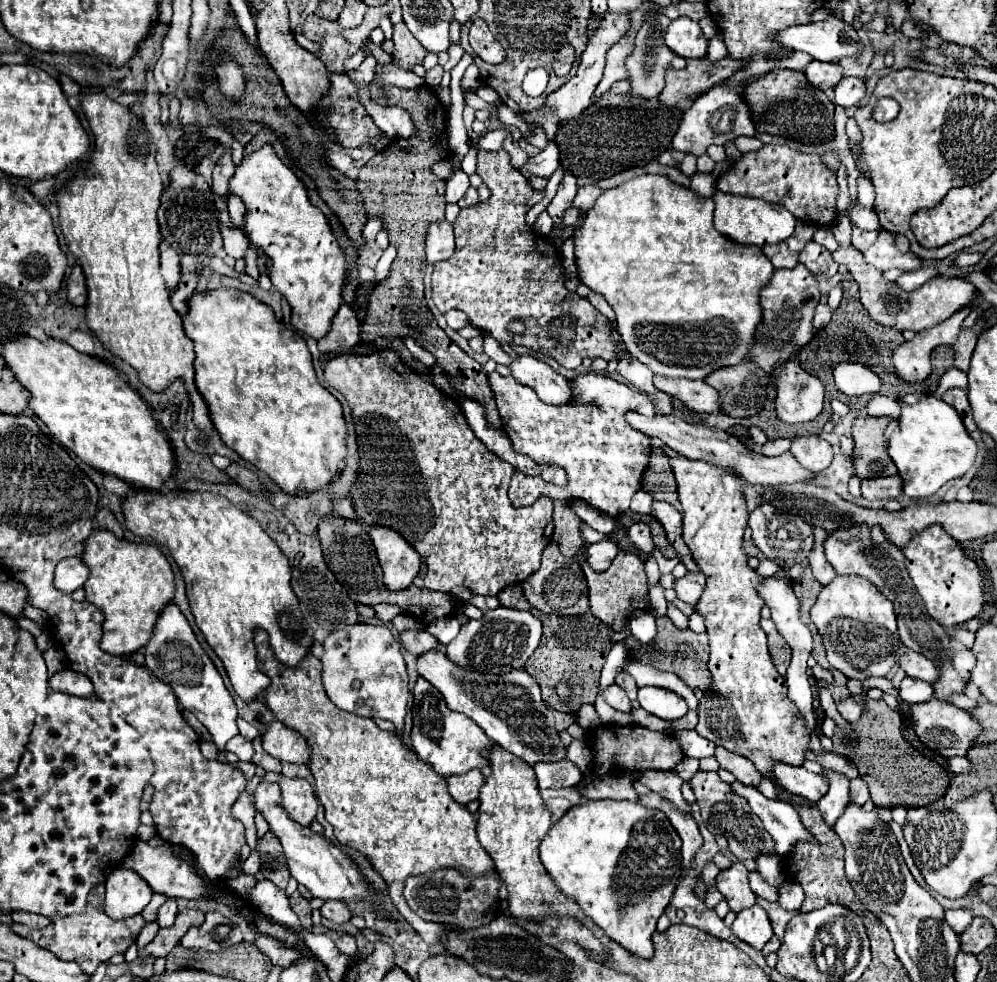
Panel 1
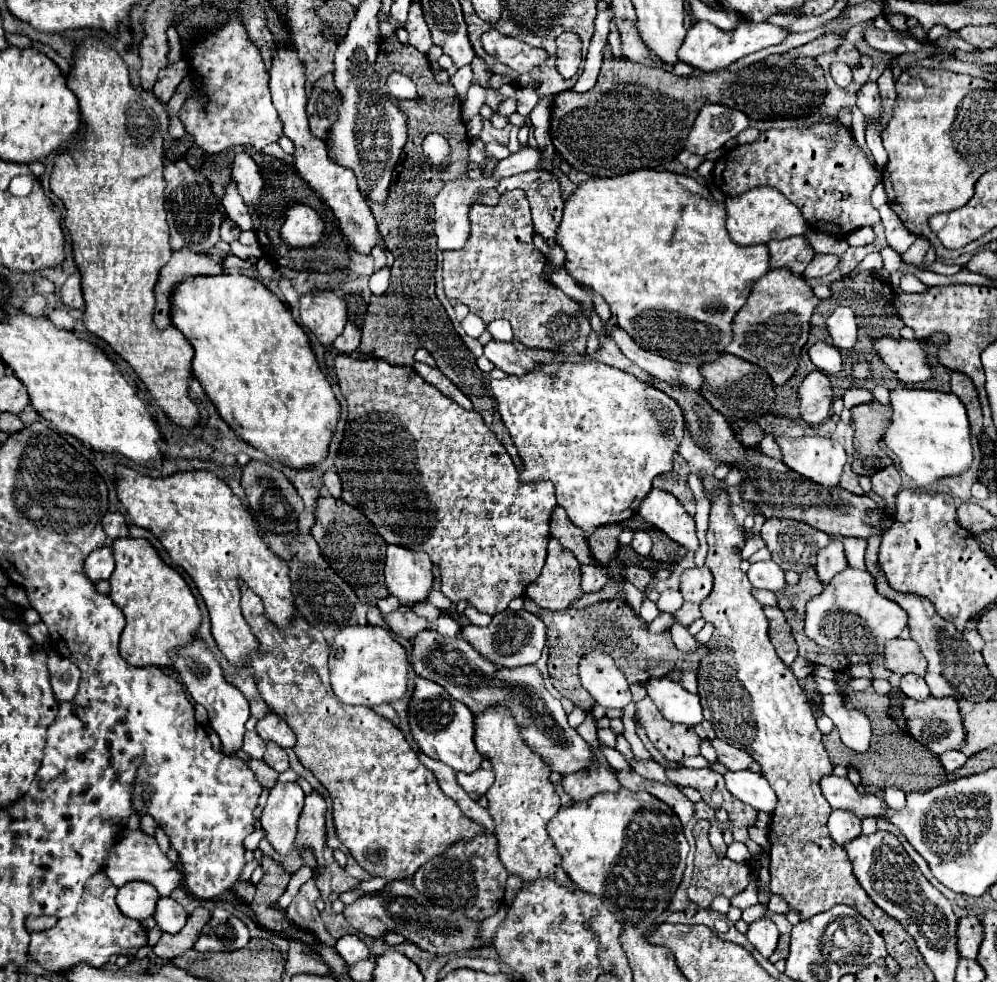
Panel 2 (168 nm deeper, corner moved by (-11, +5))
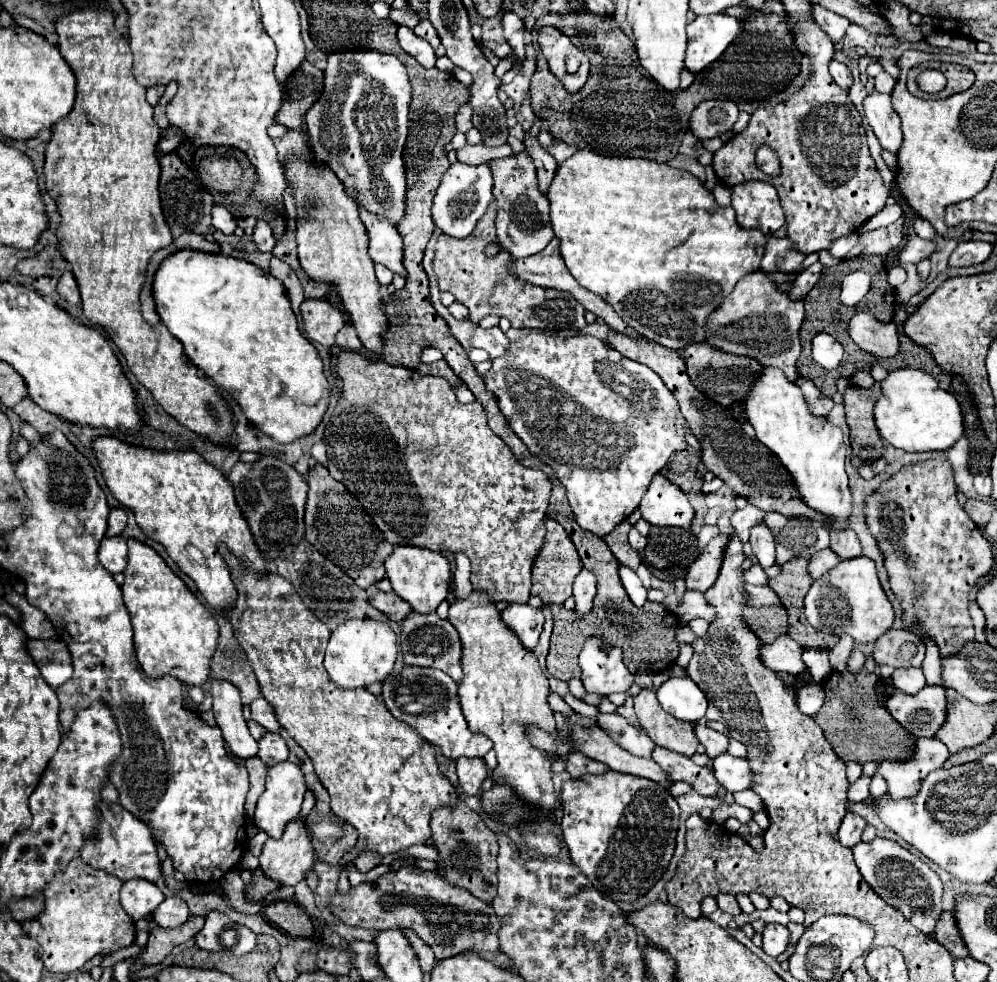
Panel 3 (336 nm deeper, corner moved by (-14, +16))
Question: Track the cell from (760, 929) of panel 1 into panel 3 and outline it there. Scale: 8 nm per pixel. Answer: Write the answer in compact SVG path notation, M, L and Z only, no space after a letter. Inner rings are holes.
M767 924L763 930L763 950L769 956L779 956L787 948L789 940L789 930L779 924Z

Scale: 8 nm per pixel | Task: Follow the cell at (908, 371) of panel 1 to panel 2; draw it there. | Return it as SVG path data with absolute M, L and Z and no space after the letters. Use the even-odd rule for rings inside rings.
M882 337L874 341L874 351L904 383L926 381L932 375L932 367L926 361L926 349L922 341Z

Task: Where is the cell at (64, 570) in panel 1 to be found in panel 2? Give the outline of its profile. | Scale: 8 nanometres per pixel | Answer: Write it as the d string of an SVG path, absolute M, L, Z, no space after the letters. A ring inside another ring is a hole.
M100 547L92 551L84 563L84 571L92 583L98 581L108 581L110 575L114 573L114 557L110 547Z

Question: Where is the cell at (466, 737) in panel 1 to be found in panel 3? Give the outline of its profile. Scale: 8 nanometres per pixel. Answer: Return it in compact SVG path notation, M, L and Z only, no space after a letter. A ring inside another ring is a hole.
M405 666L399 674L393 674L389 680L383 682L381 698L397 720L407 722L423 740L429 740L433 746L441 748L443 756L451 760L457 760L461 756L483 758L493 748L493 742L487 736L473 734L469 730L461 712L457 684L441 670Z

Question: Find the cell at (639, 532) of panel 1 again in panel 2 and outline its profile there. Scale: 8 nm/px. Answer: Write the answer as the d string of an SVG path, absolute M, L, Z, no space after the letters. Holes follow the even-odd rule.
M636 531L634 541L632 541L632 549L640 555L640 557L648 557L650 549L652 549L652 541L650 535L646 531Z

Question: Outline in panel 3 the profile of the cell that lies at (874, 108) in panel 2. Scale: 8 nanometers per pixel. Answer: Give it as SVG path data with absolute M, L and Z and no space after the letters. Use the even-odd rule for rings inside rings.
M873 90L871 94L865 96L863 108L865 108L865 118L871 126L871 130L875 132L875 136L879 138L881 146L891 150L893 154L897 154L903 136L901 136L899 116L891 108L891 96Z

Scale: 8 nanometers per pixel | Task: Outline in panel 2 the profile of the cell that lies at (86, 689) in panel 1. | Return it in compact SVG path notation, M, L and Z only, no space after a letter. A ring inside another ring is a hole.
M48 653L48 673L56 701L70 701L78 691L80 669L58 653Z

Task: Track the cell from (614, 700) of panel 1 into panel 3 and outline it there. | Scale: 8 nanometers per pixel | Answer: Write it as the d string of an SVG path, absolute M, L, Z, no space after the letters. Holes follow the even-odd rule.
M591 636L585 640L579 654L579 666L583 670L583 686L587 692L601 696L613 692L625 692L633 684L633 674L623 664L623 652L605 640Z

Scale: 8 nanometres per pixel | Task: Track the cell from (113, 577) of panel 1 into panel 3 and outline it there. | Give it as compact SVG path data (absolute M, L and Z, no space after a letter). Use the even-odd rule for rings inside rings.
M131 538L127 540L129 546L129 560L127 560L127 568L123 572L125 582L121 586L123 590L123 600L125 606L131 614L131 624L133 624L133 646L135 646L135 654L137 660L141 664L141 668L149 674L149 676L163 676L163 674L171 674L191 686L201 686L209 680L209 660L217 648L217 638L219 638L219 626L213 618L213 614L209 612L207 606L203 606L195 594L187 588L187 584L173 574L173 570L165 564L165 560L147 544Z

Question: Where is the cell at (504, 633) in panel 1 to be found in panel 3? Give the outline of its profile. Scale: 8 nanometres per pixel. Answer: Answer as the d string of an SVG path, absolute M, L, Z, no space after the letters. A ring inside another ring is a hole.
M509 604L501 612L501 620L527 650L533 650L537 646L543 630L541 608L533 608L529 604Z

